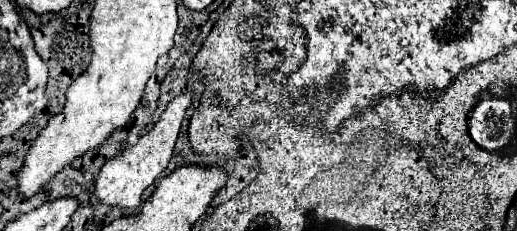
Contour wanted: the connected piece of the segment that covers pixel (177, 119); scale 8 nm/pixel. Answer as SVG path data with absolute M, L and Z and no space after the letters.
M190 94L184 96L176 96L168 108L162 112L160 120L152 126L150 132L146 132L136 144L126 146L118 156L106 160L106 164L100 168L100 174L96 176L96 198L102 204L108 206L120 206L120 208L128 208L128 210L136 210L140 206L140 196L142 192L154 184L154 180L160 176L160 172L168 166L172 152L174 152L174 144L178 140L180 134L180 126L182 120L186 116L186 110L190 106Z

